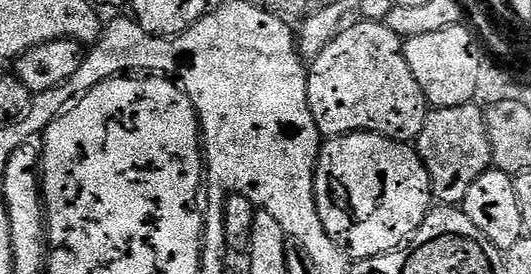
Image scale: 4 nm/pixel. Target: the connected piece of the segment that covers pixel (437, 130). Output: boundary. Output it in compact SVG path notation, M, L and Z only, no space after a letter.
M476 103L429 111L418 137L418 151L431 171L433 185L440 186L453 180L457 189L463 190L485 169L493 167L489 131L485 109Z

